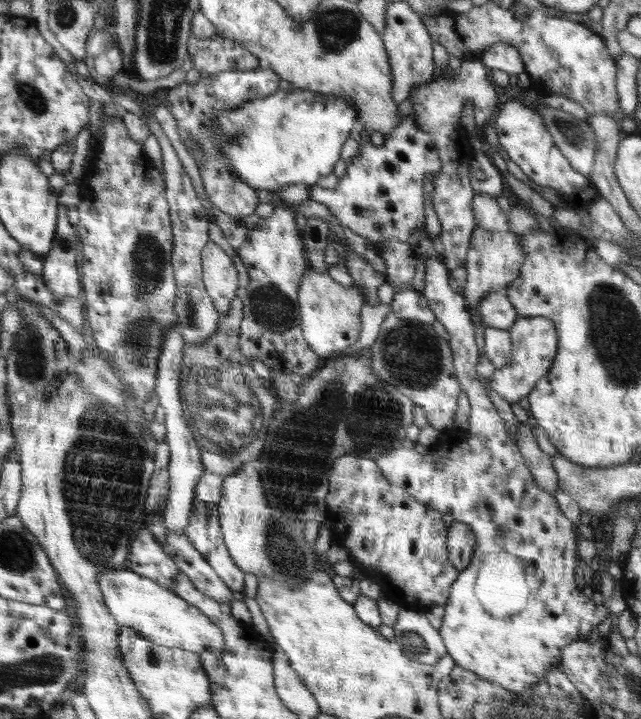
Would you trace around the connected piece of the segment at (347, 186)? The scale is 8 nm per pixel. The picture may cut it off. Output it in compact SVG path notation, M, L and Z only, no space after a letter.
M408 117L402 119L398 123L398 127L386 135L381 146L375 146L370 141L360 142L358 154L354 156L354 160L346 164L346 173L338 179L336 187L326 189L317 184L310 185L309 199L326 204L342 227L348 227L352 232L366 238L374 246L374 250L381 254L382 246L384 246L382 242L398 240L398 242L408 244L408 240L414 232L418 232L420 228L424 230L426 212L424 211L422 184L424 184L426 175L432 174L435 176L440 172L440 169L442 169L442 162L432 136L416 127L415 120Z

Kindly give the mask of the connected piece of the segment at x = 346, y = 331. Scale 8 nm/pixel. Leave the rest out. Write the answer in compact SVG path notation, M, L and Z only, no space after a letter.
M308 263L308 267L299 281L297 298L301 314L301 330L308 347L324 361L354 345L360 337L361 309L365 305L364 298L356 286L341 286L328 273L317 272Z

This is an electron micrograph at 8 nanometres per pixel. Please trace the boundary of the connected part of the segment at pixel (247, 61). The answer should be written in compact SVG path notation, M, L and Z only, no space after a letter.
M215 34L206 39L188 37L188 56L192 62L192 68L200 74L200 78L206 78L210 74L228 72L230 70L254 70L261 63L254 54L244 50L234 41L224 39Z

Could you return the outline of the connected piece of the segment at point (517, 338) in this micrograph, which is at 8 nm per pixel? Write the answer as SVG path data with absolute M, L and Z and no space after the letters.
M542 316L518 319L508 330L511 336L511 362L495 369L492 378L488 380L488 387L512 404L528 396L536 382L550 370L561 343L554 324Z

